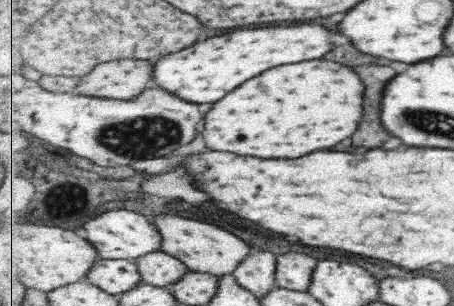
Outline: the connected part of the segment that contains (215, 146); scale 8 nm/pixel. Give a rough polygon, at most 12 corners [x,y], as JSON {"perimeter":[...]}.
{"perimeter":[[341,63],[273,67],[205,115],[213,151],[297,159],[351,137]]}

